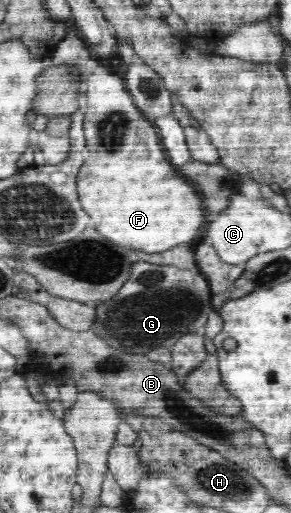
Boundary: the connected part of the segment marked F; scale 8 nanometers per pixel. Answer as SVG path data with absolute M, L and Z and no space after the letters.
M97 66L84 82L83 130L91 154L77 179L82 208L92 216L104 238L124 246L132 244L156 254L192 242L206 222L204 200L198 188L168 162L158 128L136 107L124 77L111 71Z

